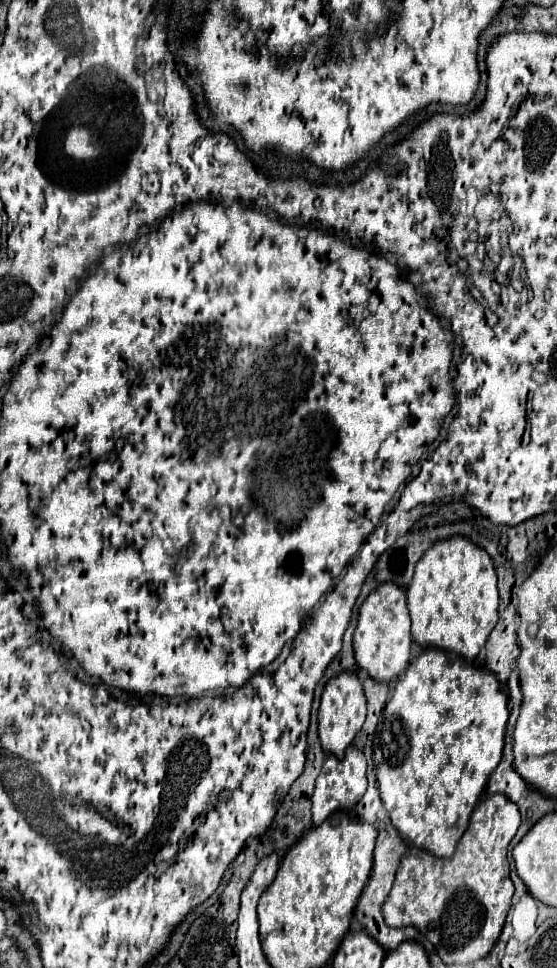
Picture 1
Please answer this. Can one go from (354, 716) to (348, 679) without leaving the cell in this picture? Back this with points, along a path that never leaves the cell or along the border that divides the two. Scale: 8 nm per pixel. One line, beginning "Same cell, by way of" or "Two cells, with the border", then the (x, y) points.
Same cell, by way of (354, 697)

